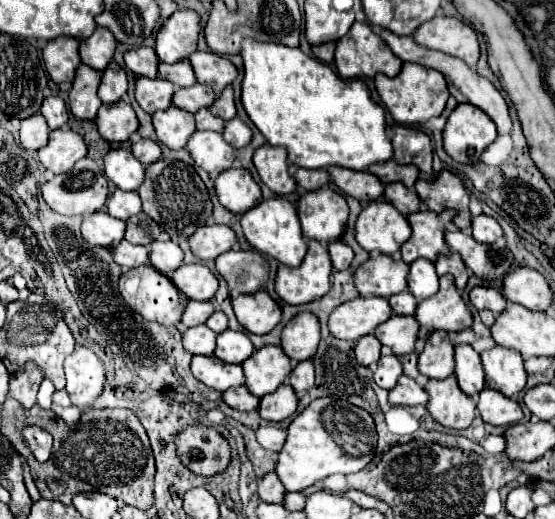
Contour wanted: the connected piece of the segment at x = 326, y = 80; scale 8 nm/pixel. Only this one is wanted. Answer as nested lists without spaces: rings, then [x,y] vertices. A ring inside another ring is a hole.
[[[254,39],[242,41],[244,59],[244,81],[242,81],[242,103],[270,145],[288,149],[288,163],[304,169],[326,169],[338,165],[354,171],[366,171],[372,163],[390,161],[394,157],[392,143],[386,135],[386,113],[384,107],[372,101],[370,89],[362,79],[342,79],[334,71],[314,57],[308,57],[300,49],[292,49],[276,43],[260,43]]]

